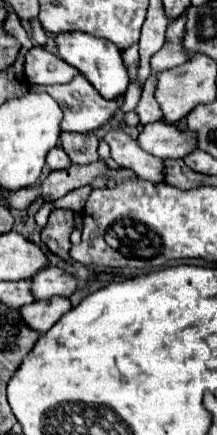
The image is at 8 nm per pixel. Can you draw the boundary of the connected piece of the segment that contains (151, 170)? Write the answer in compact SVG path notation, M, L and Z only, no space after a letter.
M110 130L104 138L110 144L112 158L122 166L132 170L136 176L150 180L154 184L164 182L164 160L144 152L136 140L120 130Z

